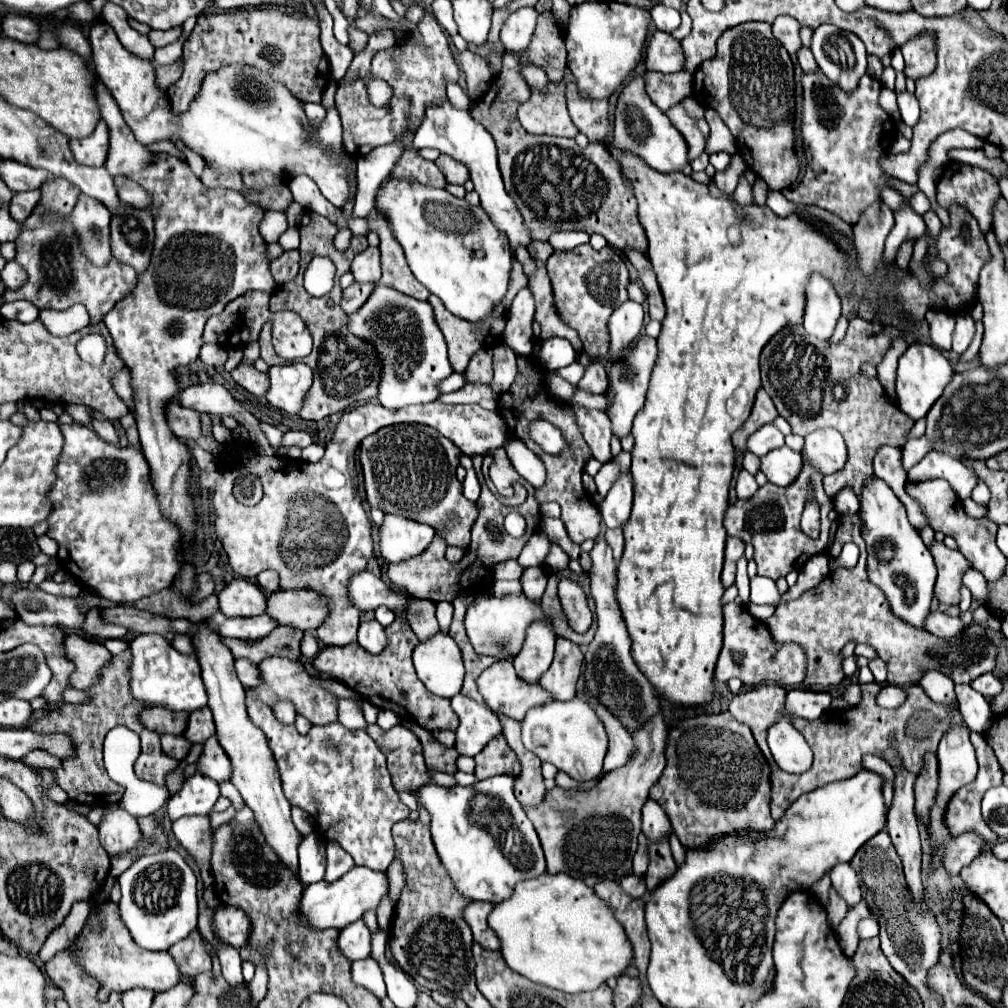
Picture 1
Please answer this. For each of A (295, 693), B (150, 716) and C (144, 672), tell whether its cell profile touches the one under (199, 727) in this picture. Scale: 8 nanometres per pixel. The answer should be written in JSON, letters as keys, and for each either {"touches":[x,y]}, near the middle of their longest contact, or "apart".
{"A":"apart","B":{"touches":[186,724]},"C":{"touches":[198,708]}}

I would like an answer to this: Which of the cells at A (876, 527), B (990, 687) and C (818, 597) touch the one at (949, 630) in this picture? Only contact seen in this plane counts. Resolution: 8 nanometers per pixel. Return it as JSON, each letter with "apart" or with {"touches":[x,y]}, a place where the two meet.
{"A":{"touches":[927,616]},"B":"apart","C":{"touches":[941,637]}}

